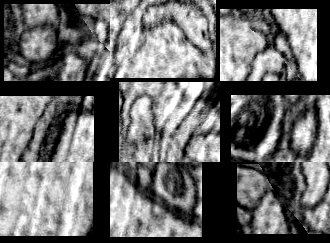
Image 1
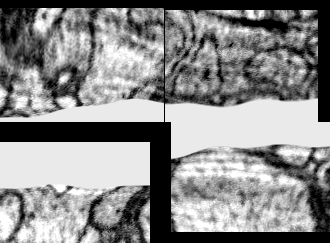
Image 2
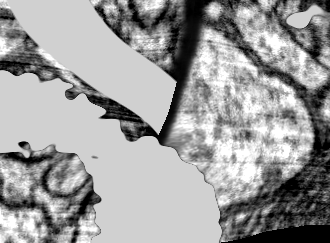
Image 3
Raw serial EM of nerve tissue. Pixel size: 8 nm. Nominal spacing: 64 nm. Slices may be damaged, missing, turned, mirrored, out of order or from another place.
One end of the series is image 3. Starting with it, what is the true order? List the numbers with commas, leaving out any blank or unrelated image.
3, 1, 2

